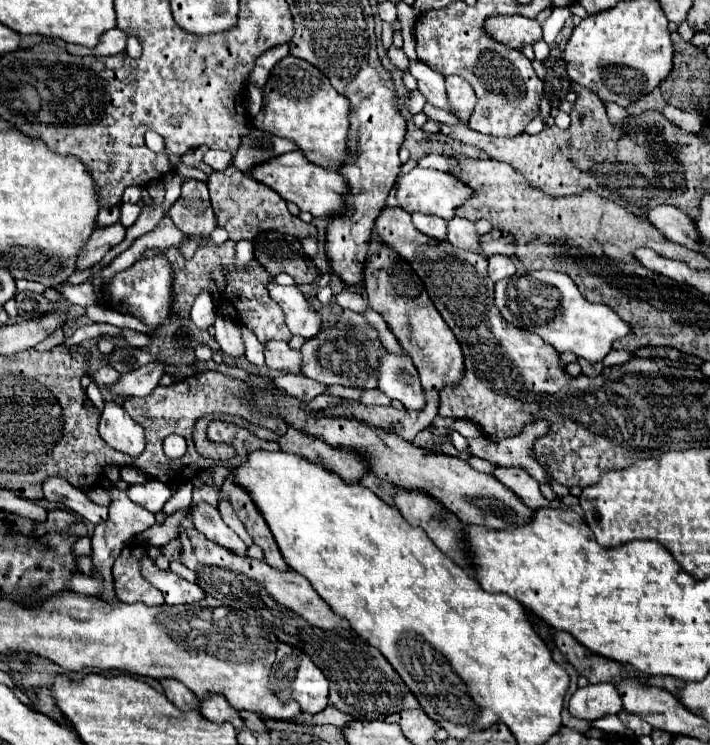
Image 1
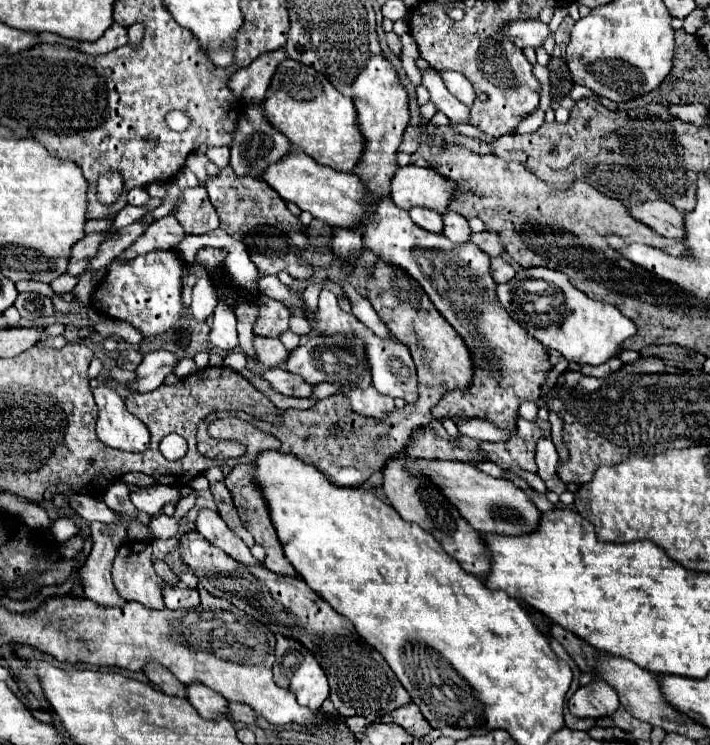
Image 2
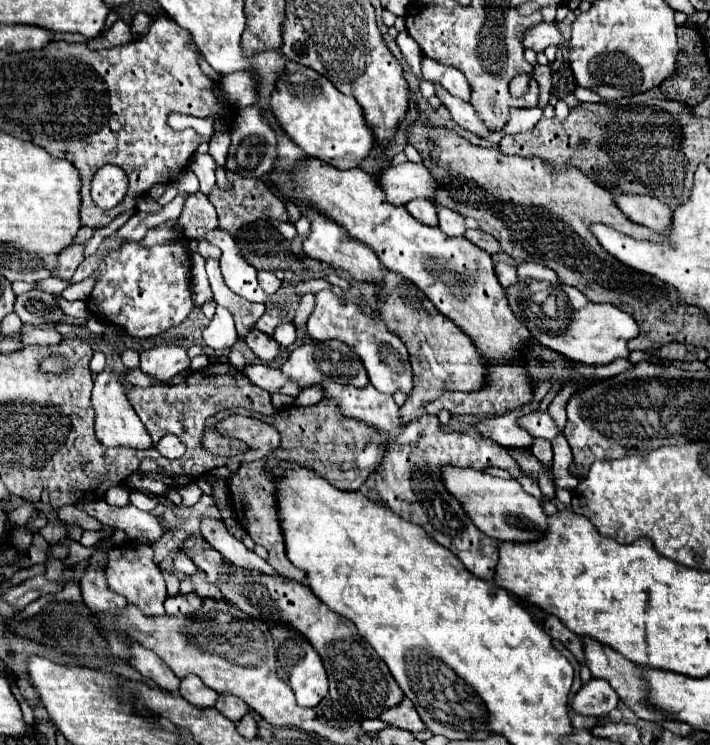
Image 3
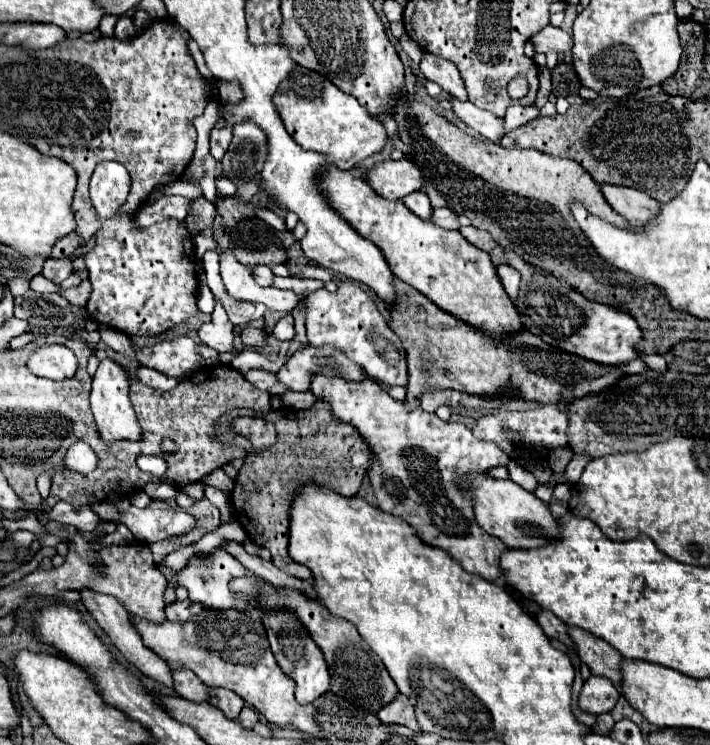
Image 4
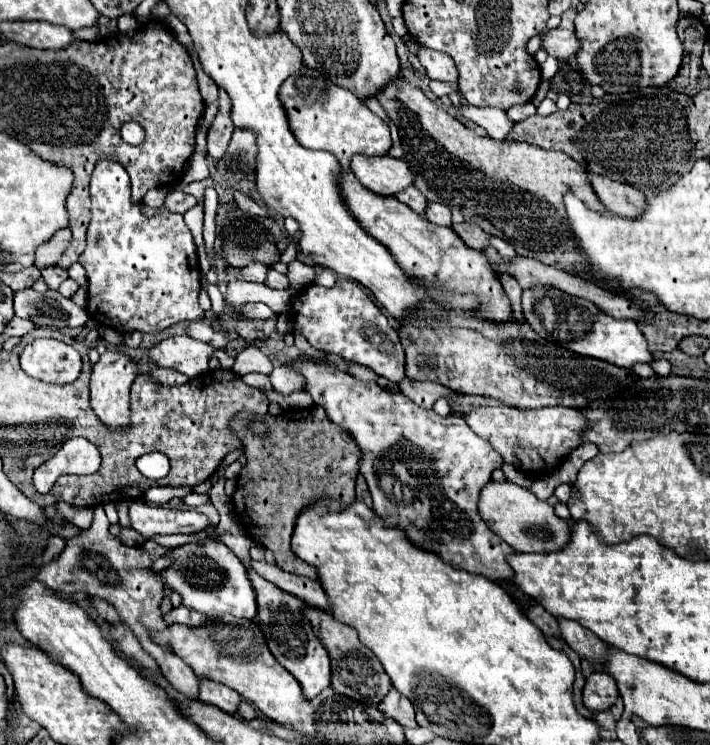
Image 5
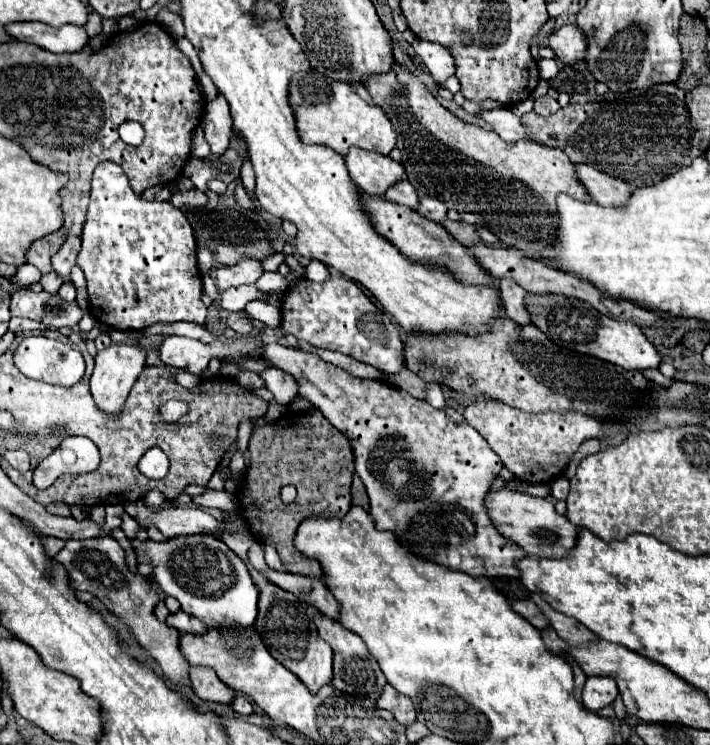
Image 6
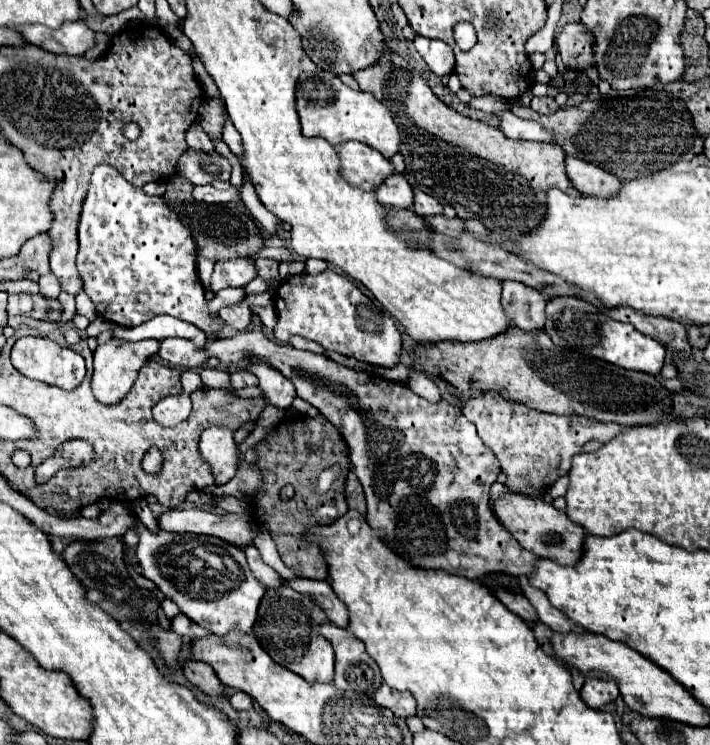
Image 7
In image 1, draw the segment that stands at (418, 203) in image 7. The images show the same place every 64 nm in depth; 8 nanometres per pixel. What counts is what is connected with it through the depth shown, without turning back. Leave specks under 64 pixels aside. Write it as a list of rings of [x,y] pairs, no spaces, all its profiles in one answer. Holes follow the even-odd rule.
[[[454,216],[452,220],[448,220],[448,242],[452,246],[464,248],[464,250],[480,252],[480,248],[478,248],[478,232],[476,232],[474,224],[470,220],[466,220],[466,218]]]

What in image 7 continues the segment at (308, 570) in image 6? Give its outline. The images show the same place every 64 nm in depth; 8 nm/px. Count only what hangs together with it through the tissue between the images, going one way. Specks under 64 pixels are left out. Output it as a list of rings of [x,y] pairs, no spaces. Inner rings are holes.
[[[302,416],[290,424],[278,424],[272,430],[272,434],[256,446],[256,450],[258,450],[258,466],[260,466],[260,472],[264,476],[264,488],[256,496],[256,502],[254,502],[254,512],[252,512],[254,522],[258,526],[266,524],[268,532],[272,534],[274,544],[278,548],[282,562],[296,576],[310,578],[310,580],[326,580],[328,566],[324,560],[324,552],[318,544],[304,542],[304,532],[314,528],[314,526],[328,526],[334,522],[334,518],[340,518],[348,512],[348,506],[344,500],[344,480],[348,474],[350,460],[348,460],[348,446],[344,442],[344,438],[324,416],[316,416],[316,418]],[[288,484],[294,488],[294,498],[282,500],[278,494]]]

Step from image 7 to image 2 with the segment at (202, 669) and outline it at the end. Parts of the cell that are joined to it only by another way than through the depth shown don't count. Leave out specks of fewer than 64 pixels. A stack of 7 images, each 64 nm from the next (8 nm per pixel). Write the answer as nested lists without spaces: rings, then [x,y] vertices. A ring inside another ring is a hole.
[[[228,702],[228,714],[230,714],[230,718],[234,722],[242,722],[246,726],[254,726],[256,724],[256,714],[246,704]]]

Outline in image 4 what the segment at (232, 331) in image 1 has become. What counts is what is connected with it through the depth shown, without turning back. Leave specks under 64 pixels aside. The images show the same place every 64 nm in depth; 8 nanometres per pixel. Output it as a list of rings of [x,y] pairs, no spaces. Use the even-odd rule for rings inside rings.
[[[216,300],[216,306],[212,312],[210,324],[202,324],[198,328],[200,342],[218,350],[218,352],[230,352],[232,350],[232,340],[234,340],[234,324],[228,320],[224,306]]]

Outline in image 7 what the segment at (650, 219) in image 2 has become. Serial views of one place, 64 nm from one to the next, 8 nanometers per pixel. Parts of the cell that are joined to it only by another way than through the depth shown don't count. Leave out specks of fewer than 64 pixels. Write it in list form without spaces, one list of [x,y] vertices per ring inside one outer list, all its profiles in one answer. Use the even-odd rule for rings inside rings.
[[[566,154],[566,176],[572,186],[586,196],[612,196],[620,188],[620,180],[610,172],[604,172],[592,162]]]

